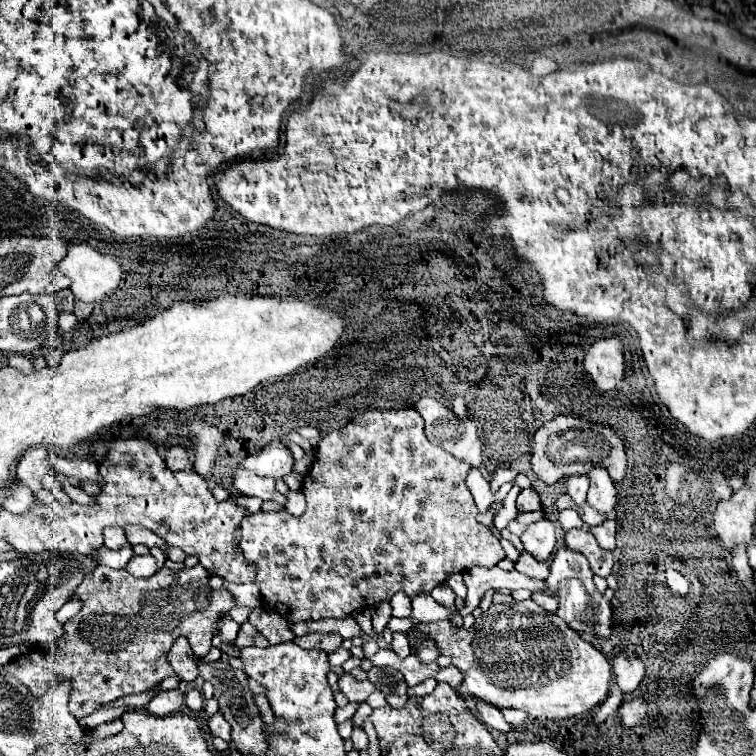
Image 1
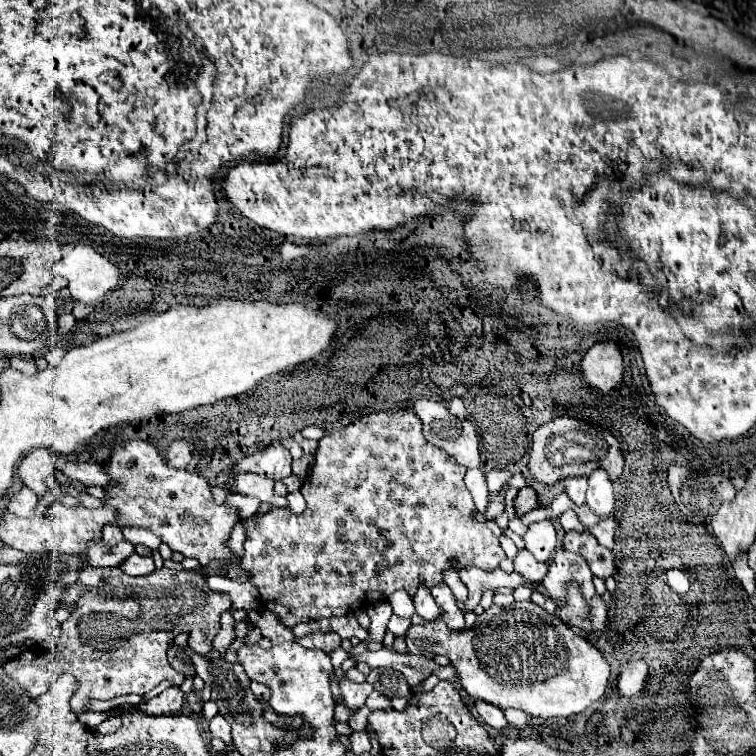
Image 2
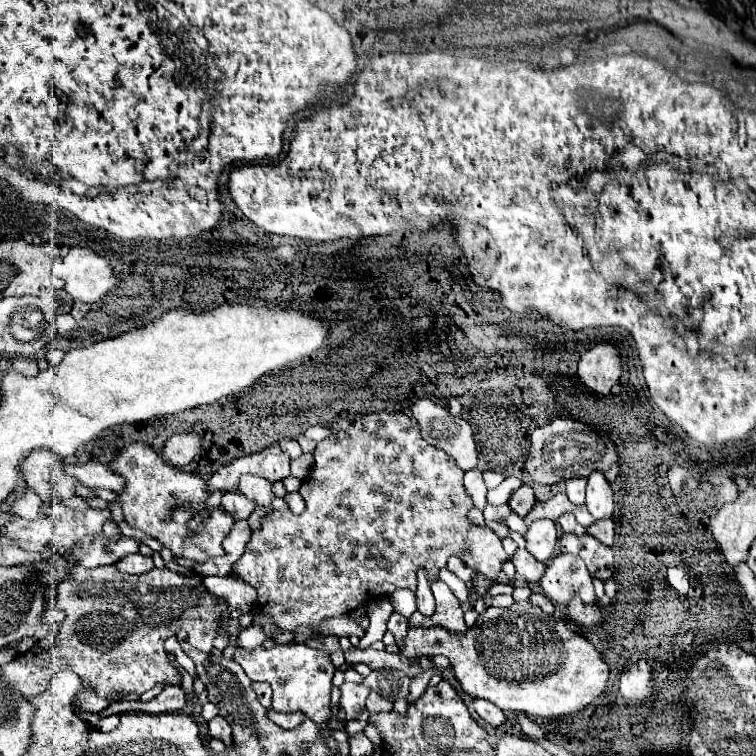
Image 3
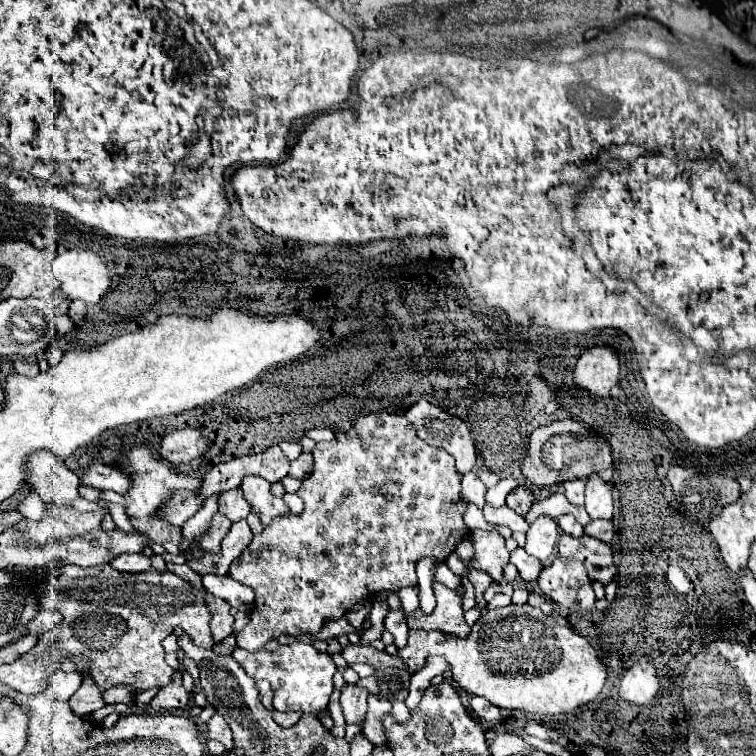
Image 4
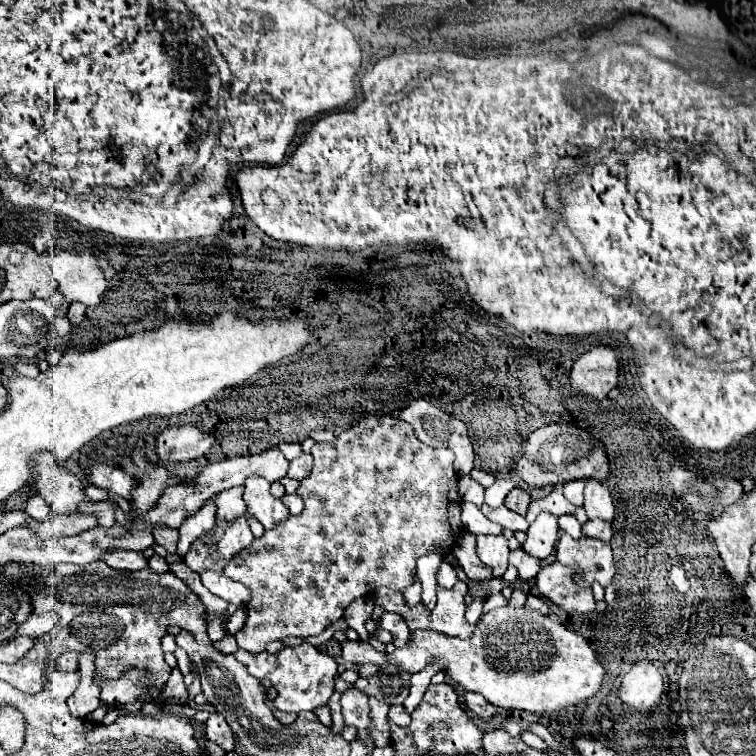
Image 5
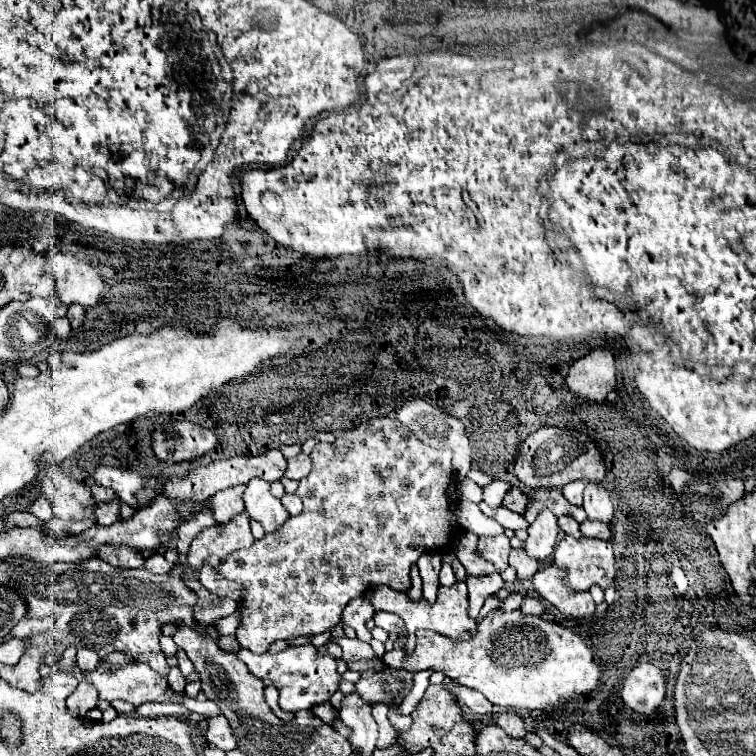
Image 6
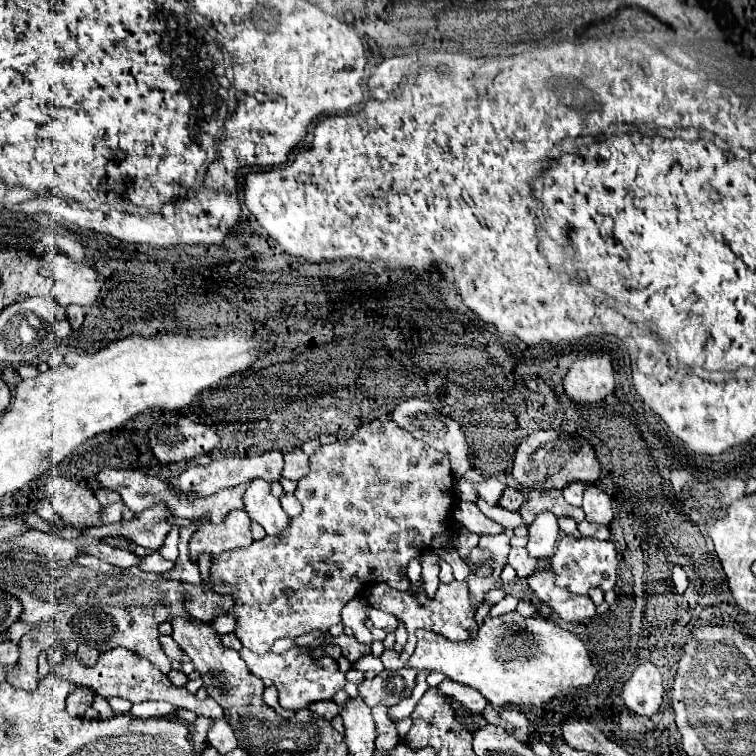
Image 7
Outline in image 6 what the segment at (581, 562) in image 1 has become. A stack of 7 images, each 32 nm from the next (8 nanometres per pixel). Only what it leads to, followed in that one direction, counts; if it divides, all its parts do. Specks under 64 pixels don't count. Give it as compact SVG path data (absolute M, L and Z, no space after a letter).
M544 566L540 568L532 578L532 588L536 590L536 594L550 602L564 620L572 620L572 618L588 618L594 614L594 600L588 592L572 592L568 586L562 584L564 572L560 572L558 568Z

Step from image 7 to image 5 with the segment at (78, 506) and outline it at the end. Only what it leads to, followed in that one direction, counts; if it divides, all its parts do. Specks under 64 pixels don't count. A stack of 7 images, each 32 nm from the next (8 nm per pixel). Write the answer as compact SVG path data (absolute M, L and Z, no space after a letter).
M42 452L34 460L34 478L40 496L58 514L82 514L78 510L80 500L86 498L84 484L70 472L66 472L50 452Z

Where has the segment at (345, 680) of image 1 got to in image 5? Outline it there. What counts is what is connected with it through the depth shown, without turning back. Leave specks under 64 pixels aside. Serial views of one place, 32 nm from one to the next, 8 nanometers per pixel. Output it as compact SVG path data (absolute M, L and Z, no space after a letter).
M352 688L342 694L340 704L342 704L344 724L354 726L358 730L354 740L362 742L370 754L374 750L374 738L372 738L372 720L370 720L368 698L362 692L358 692L356 688Z

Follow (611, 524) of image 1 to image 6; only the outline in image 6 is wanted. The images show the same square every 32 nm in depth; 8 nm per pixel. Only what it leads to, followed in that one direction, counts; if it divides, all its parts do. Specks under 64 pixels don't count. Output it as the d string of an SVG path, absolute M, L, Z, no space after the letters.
M582 522L580 524L580 532L582 536L590 536L590 538L598 538L598 540L610 540L610 526L602 524L602 522Z

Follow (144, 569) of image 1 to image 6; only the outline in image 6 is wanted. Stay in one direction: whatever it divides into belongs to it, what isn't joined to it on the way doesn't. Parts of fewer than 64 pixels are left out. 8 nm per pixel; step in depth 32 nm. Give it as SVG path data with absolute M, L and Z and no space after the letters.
M104 544L98 550L94 548L94 552L100 560L104 560L104 562L116 566L116 568L142 568L142 564L144 564L144 558L128 546L108 546L108 544Z

